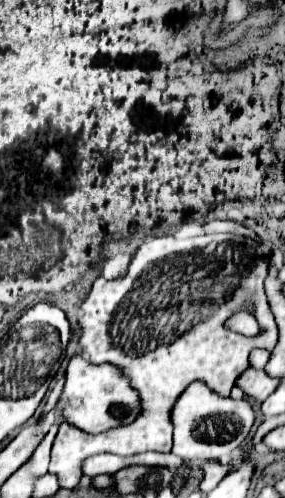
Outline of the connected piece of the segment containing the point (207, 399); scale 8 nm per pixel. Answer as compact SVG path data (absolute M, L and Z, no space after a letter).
M192 384L184 394L178 398L176 408L172 410L172 422L174 422L174 454L182 456L182 460L220 460L228 462L230 452L238 448L250 426L254 424L254 412L250 408L250 402L240 400L234 402L232 398L220 398L214 396L214 392L206 384Z

